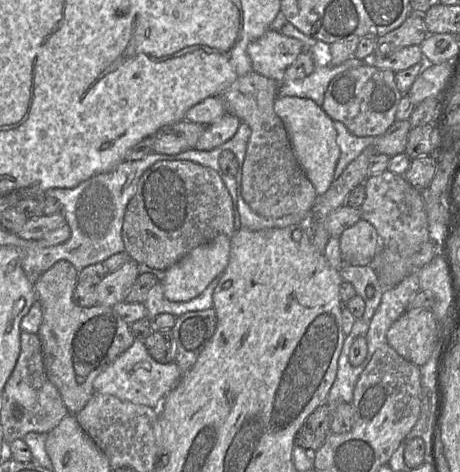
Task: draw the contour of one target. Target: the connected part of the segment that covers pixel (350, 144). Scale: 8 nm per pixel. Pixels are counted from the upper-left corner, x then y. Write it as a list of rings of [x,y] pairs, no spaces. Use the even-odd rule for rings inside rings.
[[[333,120],[333,125],[337,132],[336,141],[340,148],[340,156],[334,171],[334,179],[336,179],[366,147],[374,144],[375,137],[356,136],[342,122],[337,120]]]

